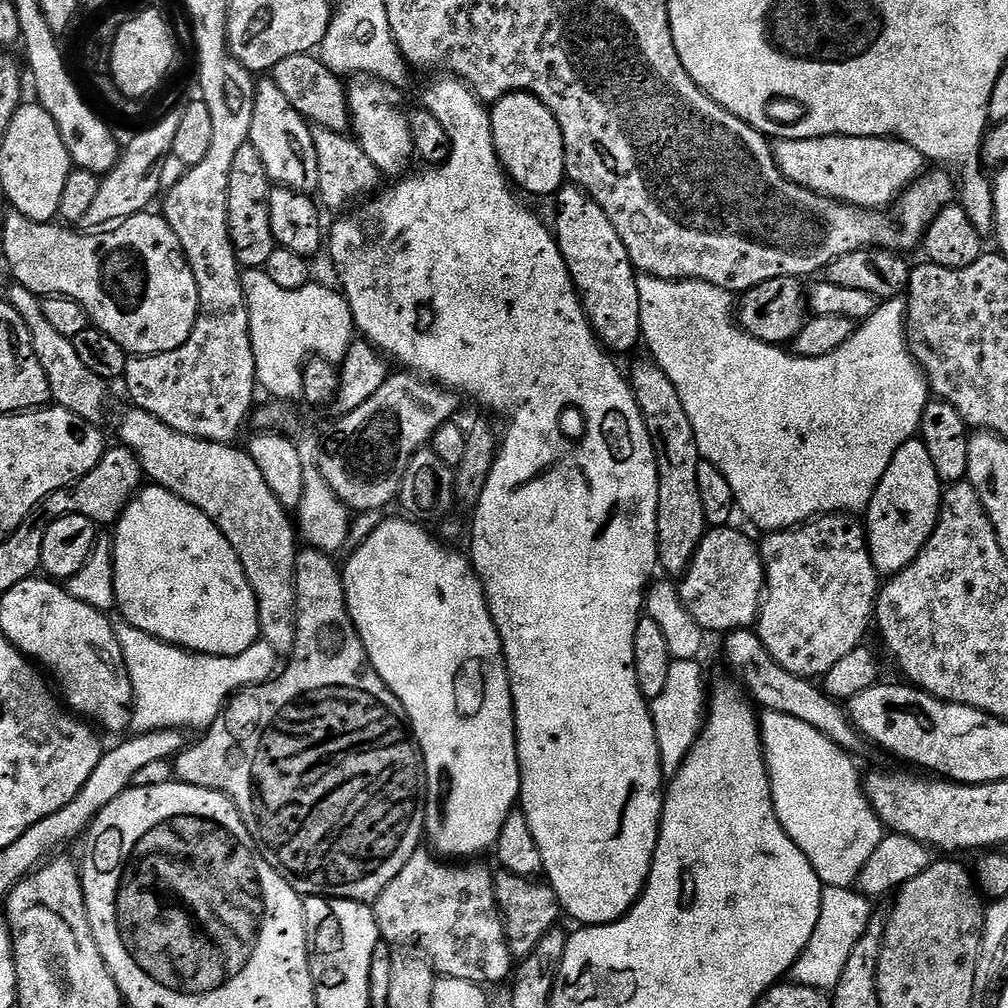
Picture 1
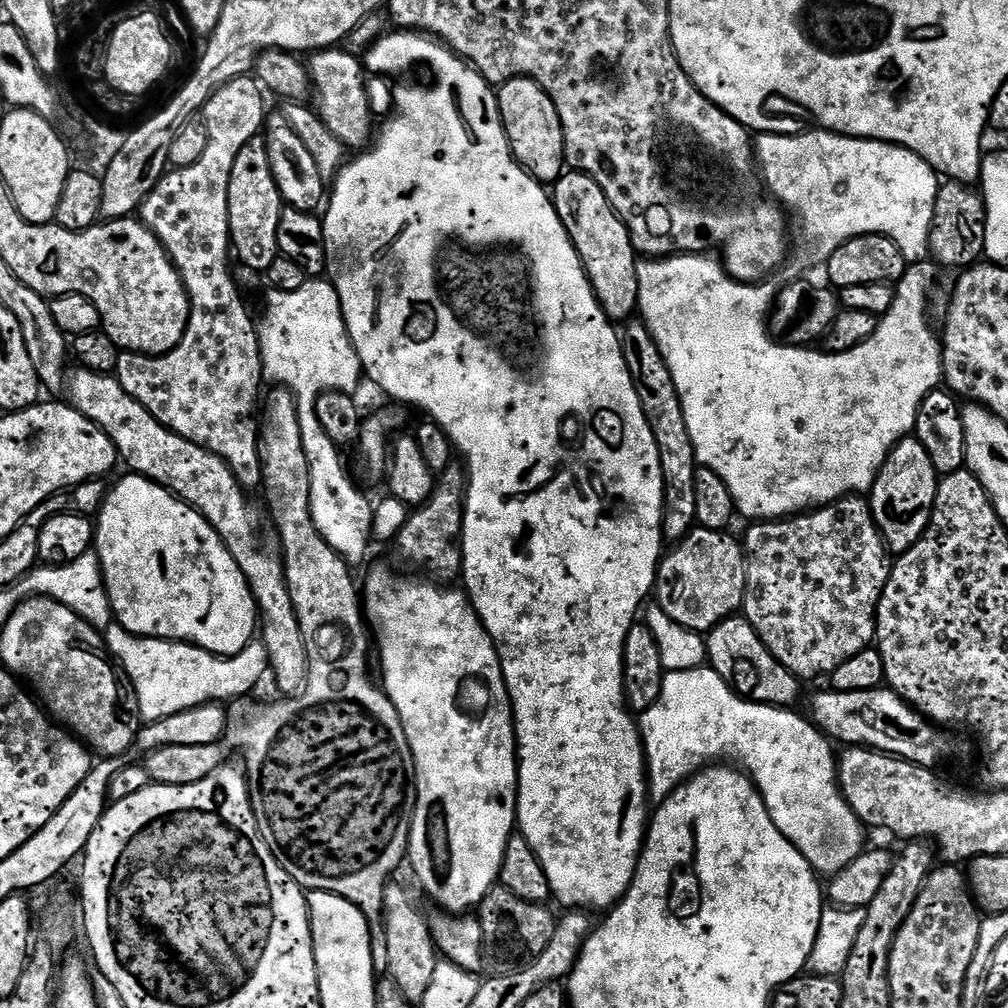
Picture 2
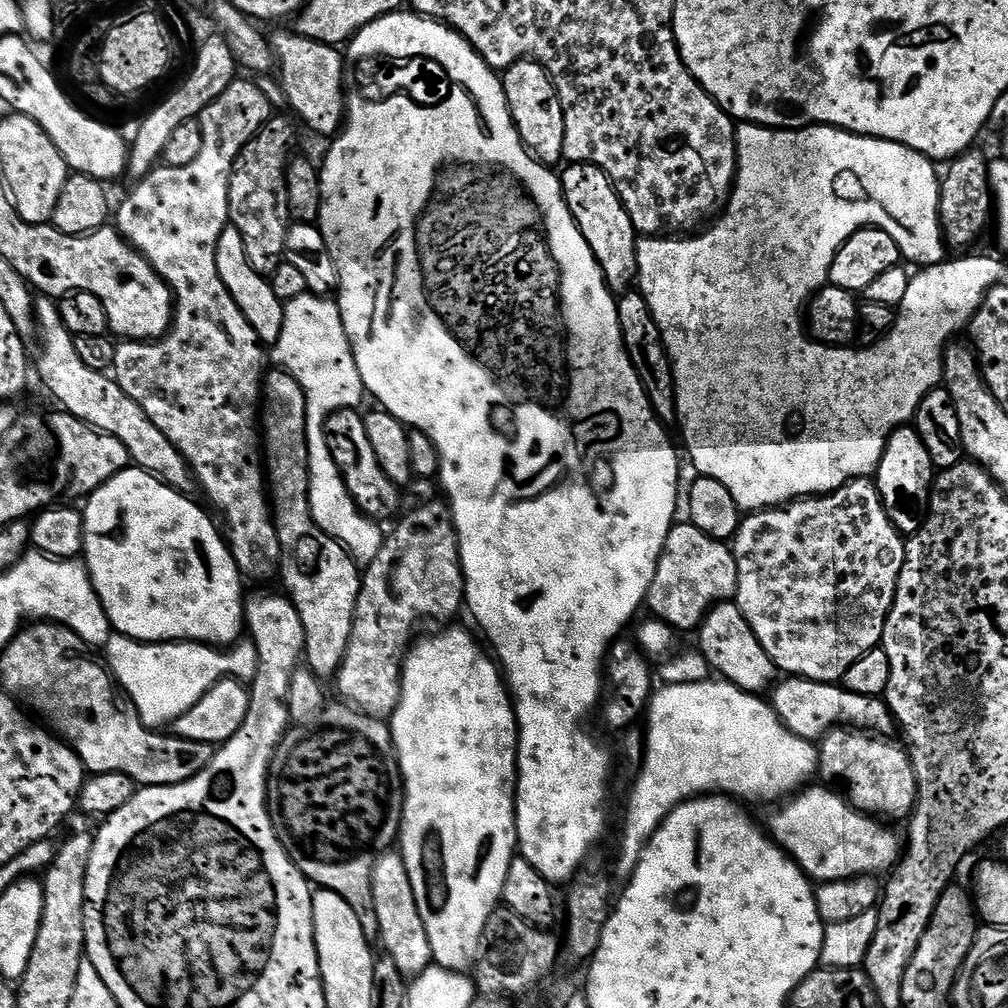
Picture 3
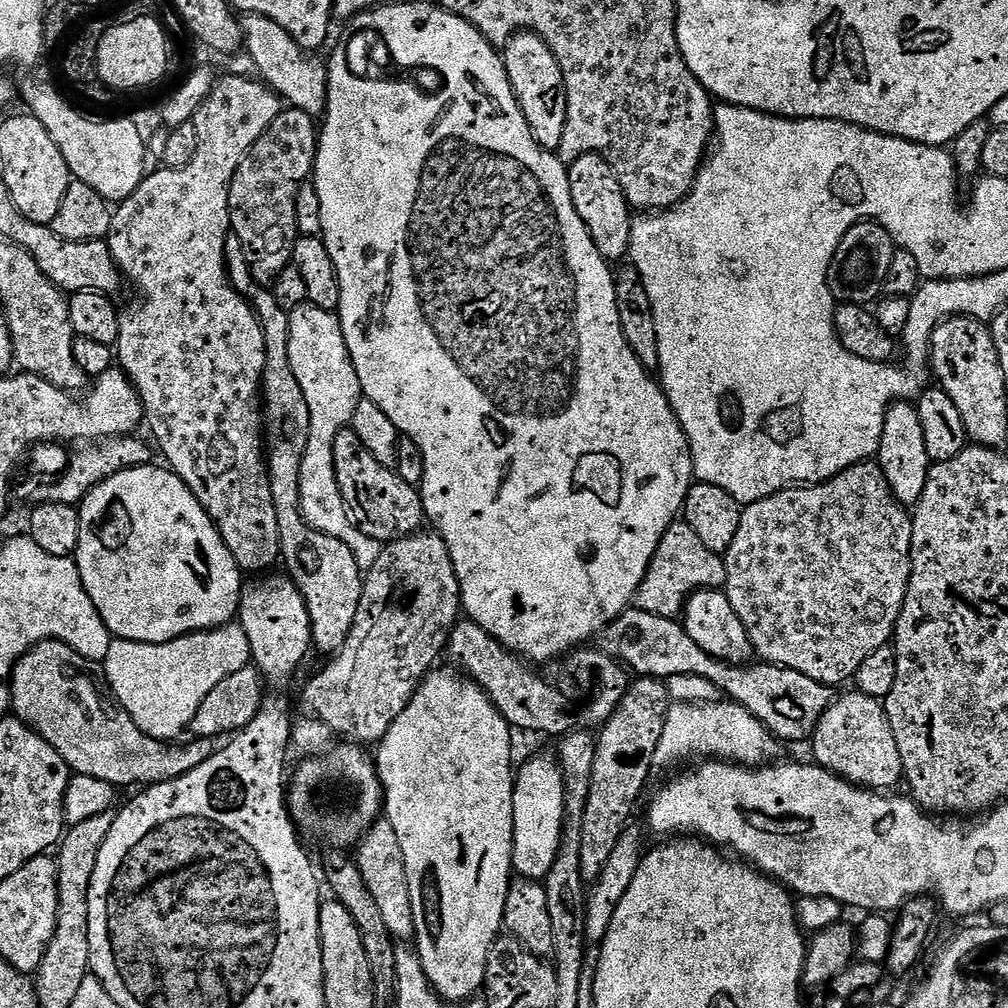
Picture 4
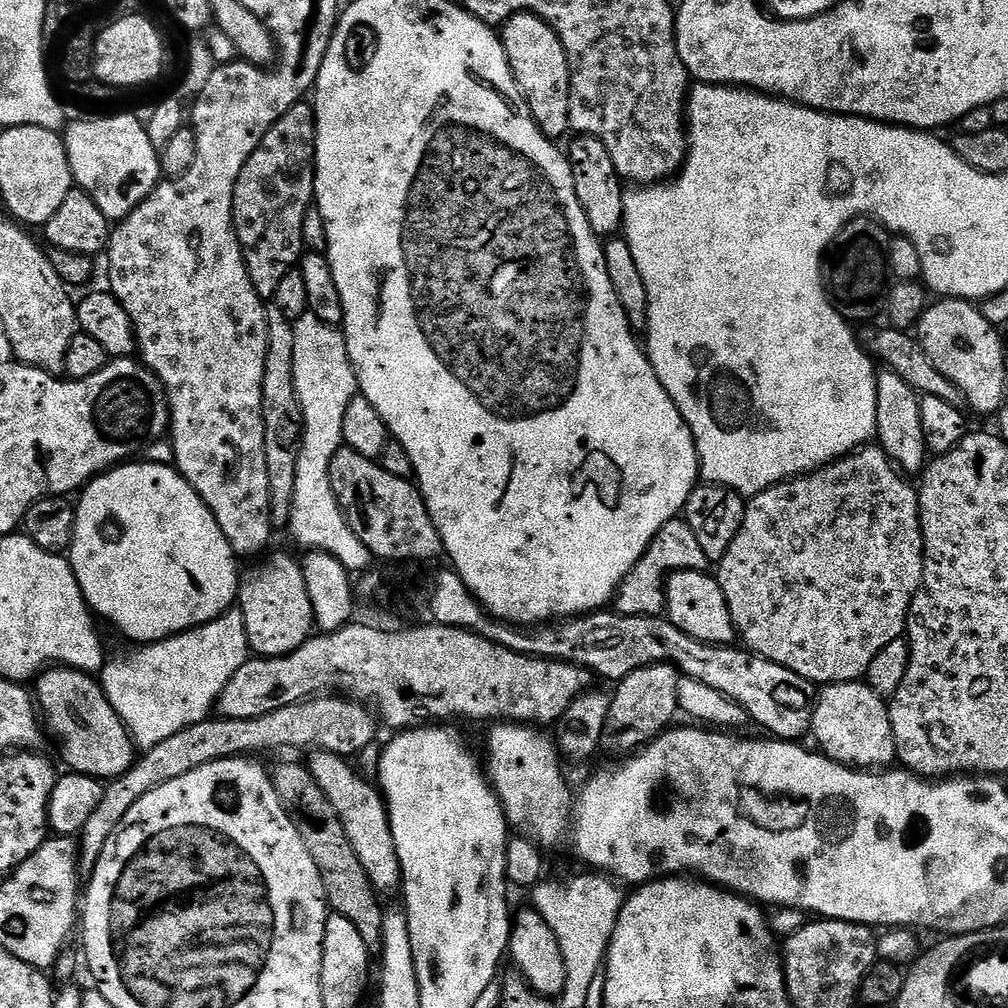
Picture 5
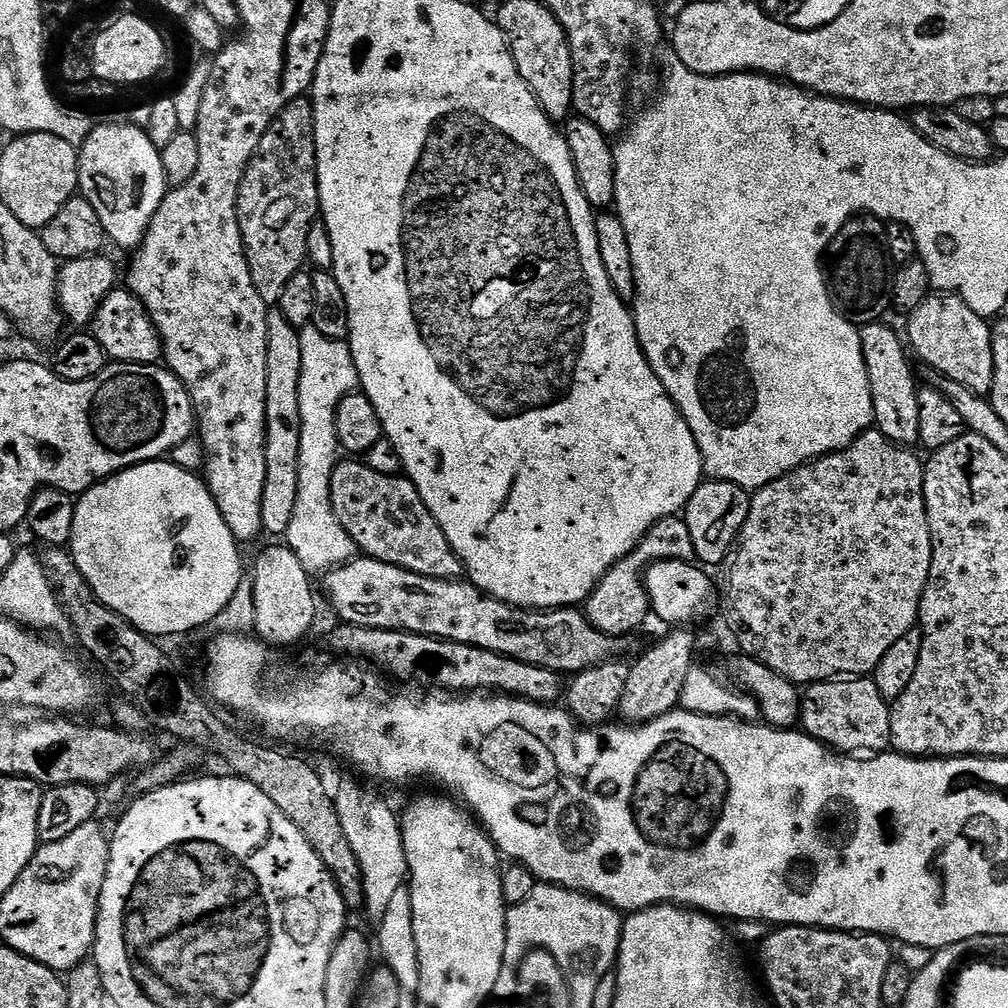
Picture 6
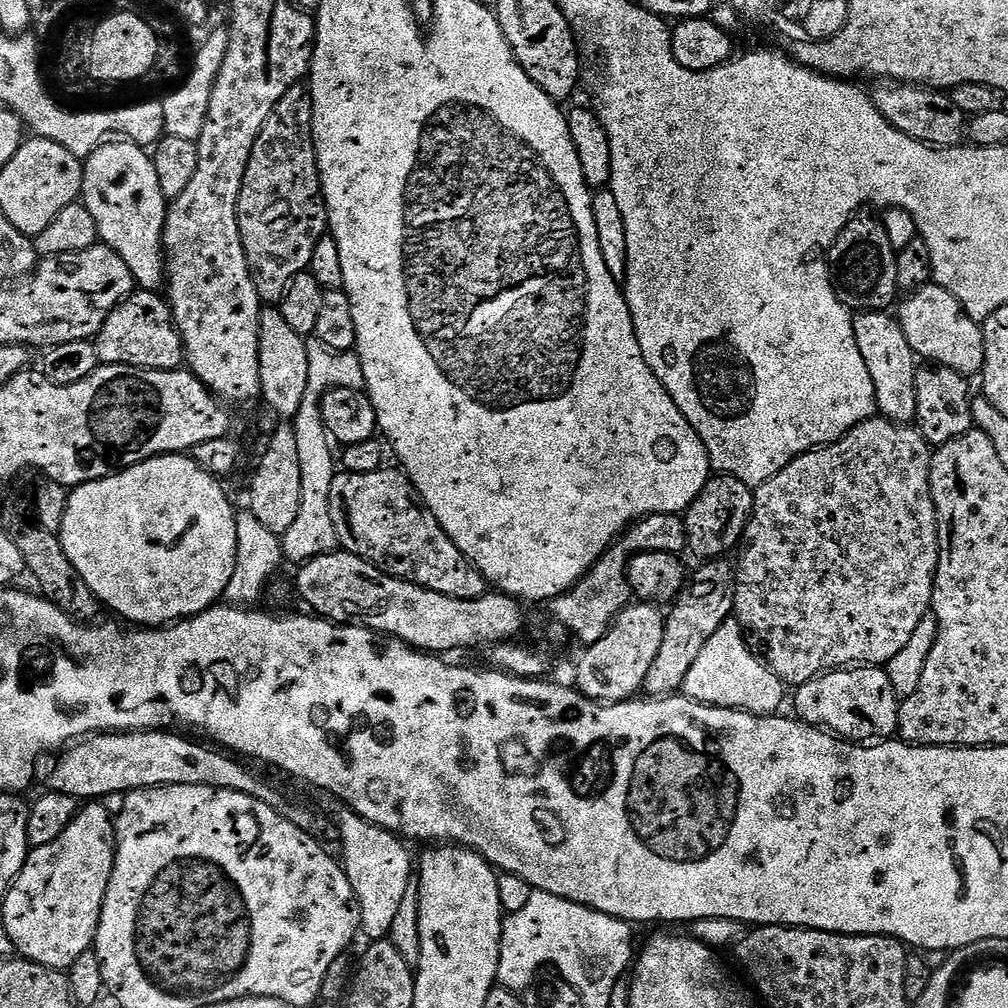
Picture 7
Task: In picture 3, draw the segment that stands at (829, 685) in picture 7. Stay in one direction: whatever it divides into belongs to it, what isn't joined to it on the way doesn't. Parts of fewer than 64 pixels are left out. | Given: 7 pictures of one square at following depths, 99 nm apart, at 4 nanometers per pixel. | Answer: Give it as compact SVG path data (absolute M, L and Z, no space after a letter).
M833 728L818 744L818 776L821 781L840 784L836 785L839 791L859 812L876 818L907 817L916 807L916 775L907 751L888 740L864 730Z

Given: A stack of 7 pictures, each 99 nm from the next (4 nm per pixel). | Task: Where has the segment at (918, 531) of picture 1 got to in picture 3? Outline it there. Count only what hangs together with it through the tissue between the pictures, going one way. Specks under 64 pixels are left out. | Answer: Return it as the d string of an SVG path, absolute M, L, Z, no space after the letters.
M915 427L897 428L886 442L882 462L876 467L874 483L890 522L902 534L917 532L923 524L928 511L928 500L932 497L933 479L930 453L926 451L926 446L922 446L922 438Z

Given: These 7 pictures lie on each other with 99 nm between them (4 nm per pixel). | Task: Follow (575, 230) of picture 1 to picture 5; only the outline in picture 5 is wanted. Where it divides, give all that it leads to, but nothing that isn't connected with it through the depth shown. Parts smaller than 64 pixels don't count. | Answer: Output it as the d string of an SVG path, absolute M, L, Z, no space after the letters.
M593 136L575 137L569 148L566 148L568 165L574 174L574 186L578 194L578 202L595 230L601 238L612 238L621 231L624 222L624 193L625 181L621 180L618 170L614 166L614 158L610 158L610 150L598 142Z

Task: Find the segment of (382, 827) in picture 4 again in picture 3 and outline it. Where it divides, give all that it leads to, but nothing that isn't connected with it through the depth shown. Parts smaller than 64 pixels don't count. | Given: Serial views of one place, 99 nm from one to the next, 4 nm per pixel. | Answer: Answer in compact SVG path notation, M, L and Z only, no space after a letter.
M389 850L380 855L374 866L372 889L374 890L374 910L378 910L379 943L384 944L383 951L390 958L394 958L398 970L402 970L404 977L421 976L427 968L433 967L434 964L430 950L430 938L426 938L426 926L422 922L422 914L418 914L418 902L414 902L414 886L410 886L410 874L406 874L406 862L399 851Z

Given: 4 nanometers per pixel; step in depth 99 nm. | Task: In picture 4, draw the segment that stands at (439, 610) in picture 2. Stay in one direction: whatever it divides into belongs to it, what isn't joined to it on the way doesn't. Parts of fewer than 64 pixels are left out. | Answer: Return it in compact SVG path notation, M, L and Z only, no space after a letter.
M433 670L420 681L419 688L412 695L412 701L398 714L394 726L384 735L374 752L376 773L380 775L380 785L384 787L383 811L394 826L394 834L398 834L398 842L402 846L402 858L406 858L406 882L410 882L410 906L414 906L414 951L420 957L420 965L426 978L435 988L437 995L445 1002L460 1000L467 1002L484 987L486 974L486 958L490 954L490 946L494 946L496 937L504 928L504 907L508 886L514 879L512 867L512 847L514 846L514 764L512 768L512 725L502 718L502 714L494 706L494 702L480 689L475 682L459 671L440 672Z

